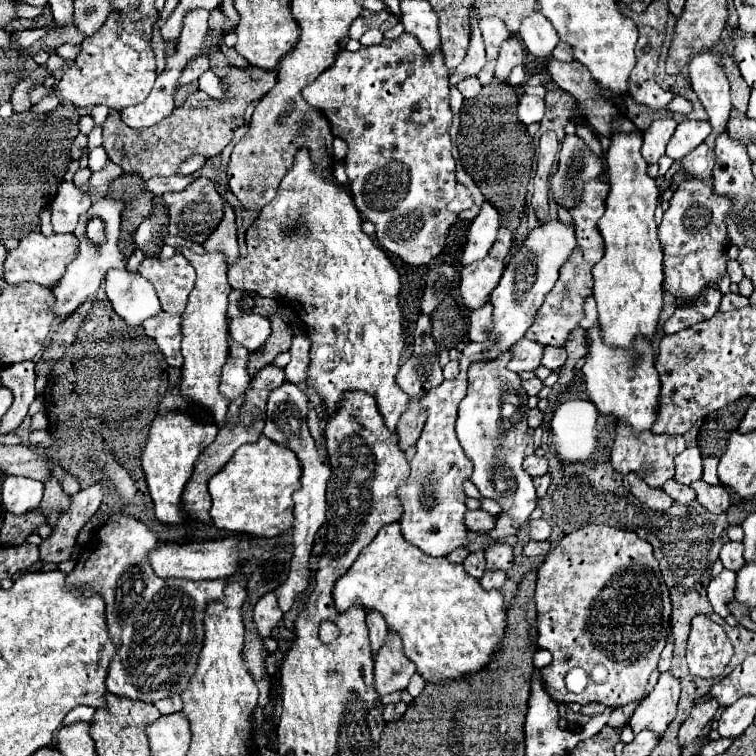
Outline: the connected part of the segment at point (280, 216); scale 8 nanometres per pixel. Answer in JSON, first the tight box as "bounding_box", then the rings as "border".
{"bounding_box":[229,150,409,430],"border":[[[299,150],[293,168],[281,180],[275,200],[269,202],[259,218],[249,226],[247,248],[249,254],[241,256],[239,262],[229,268],[229,284],[237,290],[249,290],[273,298],[297,312],[301,322],[307,326],[307,336],[311,340],[307,386],[325,400],[327,412],[333,414],[339,408],[345,390],[365,390],[375,396],[377,408],[389,430],[395,430],[395,424],[409,402],[409,396],[403,394],[395,382],[405,346],[397,300],[401,288],[399,272],[385,250],[375,246],[375,242],[361,230],[361,216],[349,192],[321,176],[321,172],[315,172],[307,150]]]}

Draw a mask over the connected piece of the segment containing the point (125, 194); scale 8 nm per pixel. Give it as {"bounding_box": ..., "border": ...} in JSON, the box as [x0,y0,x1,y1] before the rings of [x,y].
{"bounding_box":[105,174,153,246],"border":[[[123,174],[111,182],[105,196],[125,204],[121,216],[121,242],[125,246],[131,246],[135,230],[153,208],[153,196],[143,192],[143,180],[137,174]]]}

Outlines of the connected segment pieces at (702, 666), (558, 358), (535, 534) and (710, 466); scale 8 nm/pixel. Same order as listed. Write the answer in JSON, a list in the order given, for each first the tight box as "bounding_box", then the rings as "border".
[{"bounding_box":[687,616,733,678],"border":[[[695,616],[687,642],[689,670],[701,678],[717,678],[733,656],[733,644],[725,630],[707,616]]]},{"bounding_box":[541,346,567,370],"border":[[[545,346],[545,354],[543,354],[543,360],[541,364],[549,370],[559,370],[563,366],[563,362],[567,360],[567,352],[565,348],[553,348],[553,346]]]},{"bounding_box":[529,518,551,540],"border":[[[541,518],[541,520],[531,520],[529,522],[529,536],[533,540],[547,540],[551,536],[551,526]]]},{"bounding_box":[703,458,719,484],"border":[[[703,458],[703,480],[707,480],[709,484],[719,484],[717,480],[717,464],[719,458]]]}]

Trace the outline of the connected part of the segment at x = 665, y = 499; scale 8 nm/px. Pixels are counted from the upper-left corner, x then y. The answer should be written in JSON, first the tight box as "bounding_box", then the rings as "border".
{"bounding_box":[623,472,673,510],"border":[[[635,472],[625,474],[623,480],[625,488],[629,488],[643,504],[647,504],[651,510],[669,510],[669,506],[673,504],[673,500],[669,498],[669,494],[663,492],[663,488],[653,488],[649,484],[645,484],[643,478],[639,478]]]}

